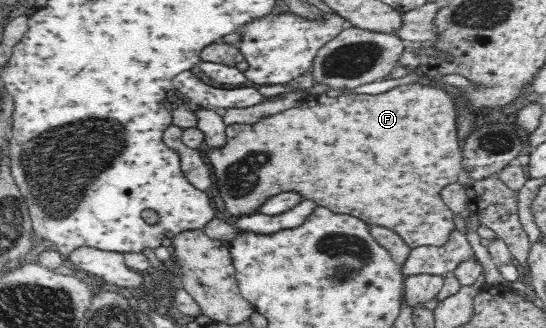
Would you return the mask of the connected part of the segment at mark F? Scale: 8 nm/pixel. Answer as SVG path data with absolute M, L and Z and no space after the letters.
M419 81L407 85L398 85L377 95L369 94L343 94L339 97L329 97L327 94L313 94L307 98L307 101L295 107L286 109L281 113L270 115L260 119L253 125L233 124L226 126L227 142L225 146L210 147L209 151L203 153L213 165L215 174L215 187L218 195L221 196L227 211L233 217L249 216L259 212L259 209L269 201L270 197L283 192L295 192L303 196L304 199L310 199L317 206L332 210L333 213L348 214L360 218L368 225L379 225L392 229L401 236L401 239L411 248L421 246L441 246L449 233L455 228L453 222L454 212L442 201L440 192L447 185L457 182L458 176L462 171L463 151L459 147L457 138L457 93L453 89L443 89L437 85L423 85Z

